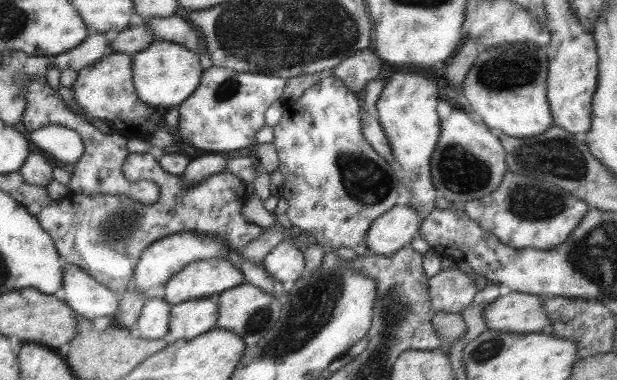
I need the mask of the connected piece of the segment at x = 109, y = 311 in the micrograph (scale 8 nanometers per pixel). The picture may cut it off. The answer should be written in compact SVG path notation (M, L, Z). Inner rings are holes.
M69 266L63 270L62 288L59 295L77 316L90 321L99 316L111 317L118 307L117 292L109 290L77 266Z

